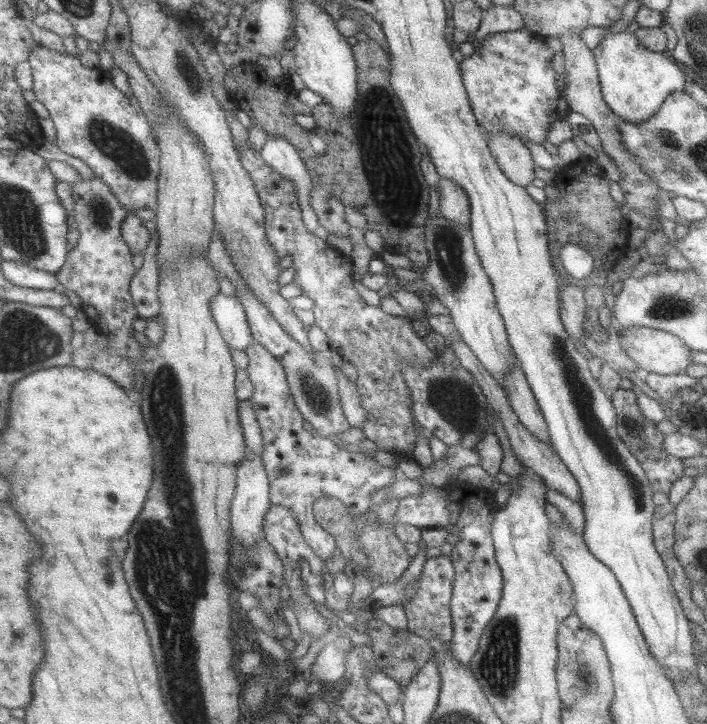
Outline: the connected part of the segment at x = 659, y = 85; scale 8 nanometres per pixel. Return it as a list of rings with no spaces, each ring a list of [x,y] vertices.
[[[606,30],[605,39],[599,46],[593,48],[592,53],[596,62],[598,72],[598,83],[602,94],[602,99],[609,107],[609,110],[618,118],[625,122],[643,122],[657,112],[661,103],[669,96],[670,92],[683,91],[683,84],[687,81],[684,72],[679,69],[678,63],[668,55],[668,53],[659,53],[645,49],[634,33],[627,31],[610,32]]]

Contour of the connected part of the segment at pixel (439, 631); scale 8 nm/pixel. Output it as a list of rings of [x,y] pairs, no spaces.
[[[439,555],[427,559],[423,572],[418,578],[418,592],[404,602],[408,614],[408,628],[412,633],[426,638],[433,645],[440,642],[450,643],[454,637],[454,620],[452,615],[452,598],[456,579],[455,565],[452,557]]]

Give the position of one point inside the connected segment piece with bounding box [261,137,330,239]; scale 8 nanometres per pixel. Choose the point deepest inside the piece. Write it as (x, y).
(283, 156)

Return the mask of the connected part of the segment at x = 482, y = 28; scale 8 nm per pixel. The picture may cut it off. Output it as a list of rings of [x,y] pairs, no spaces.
[[[491,5],[482,13],[473,37],[480,41],[483,40],[485,35],[490,35],[494,32],[519,30],[523,27],[521,15],[512,6]]]

